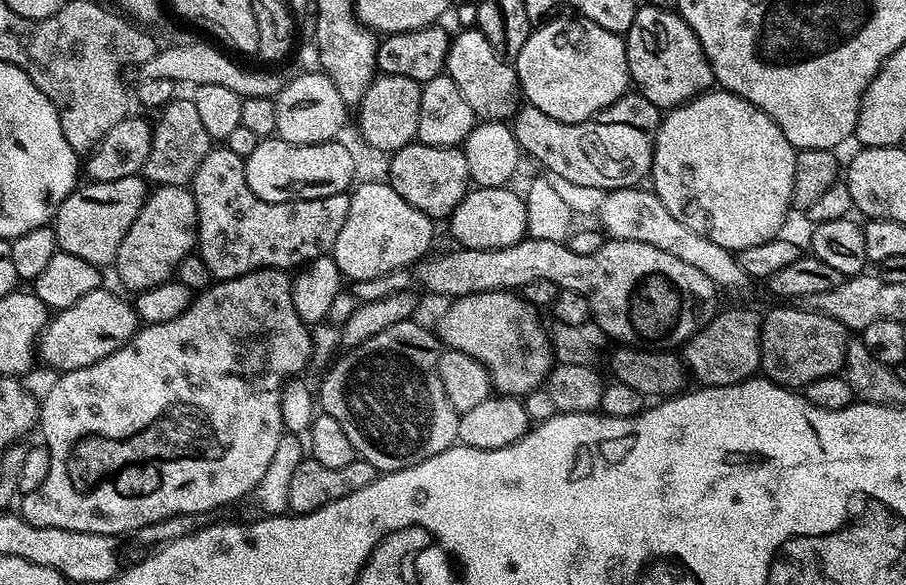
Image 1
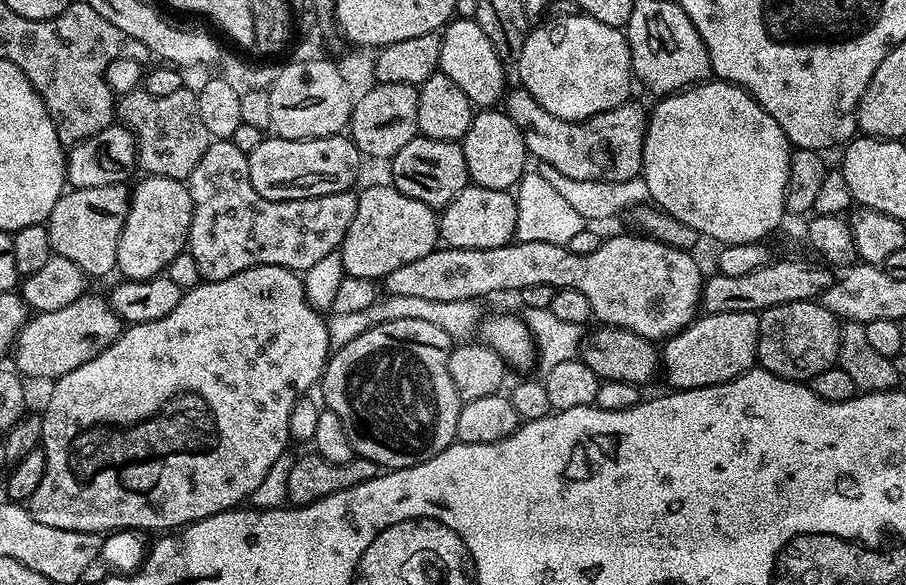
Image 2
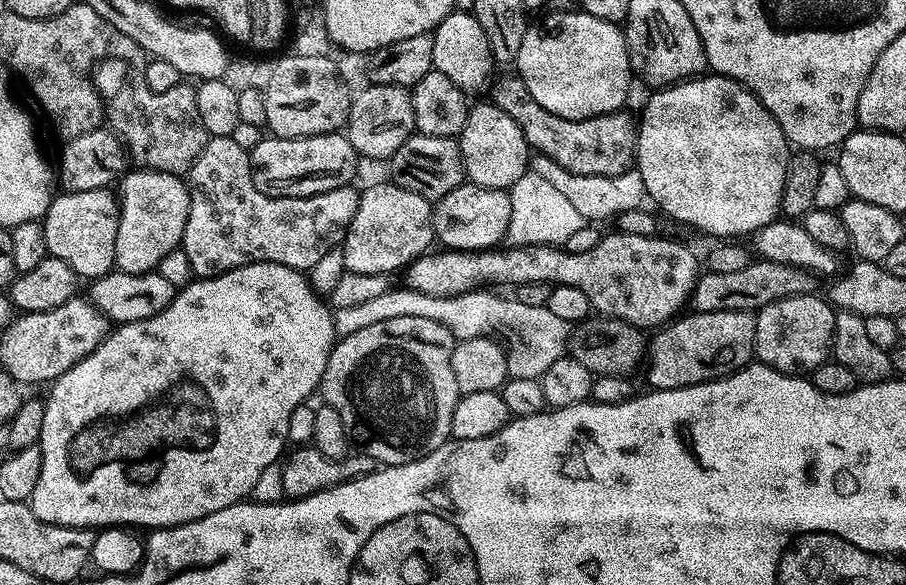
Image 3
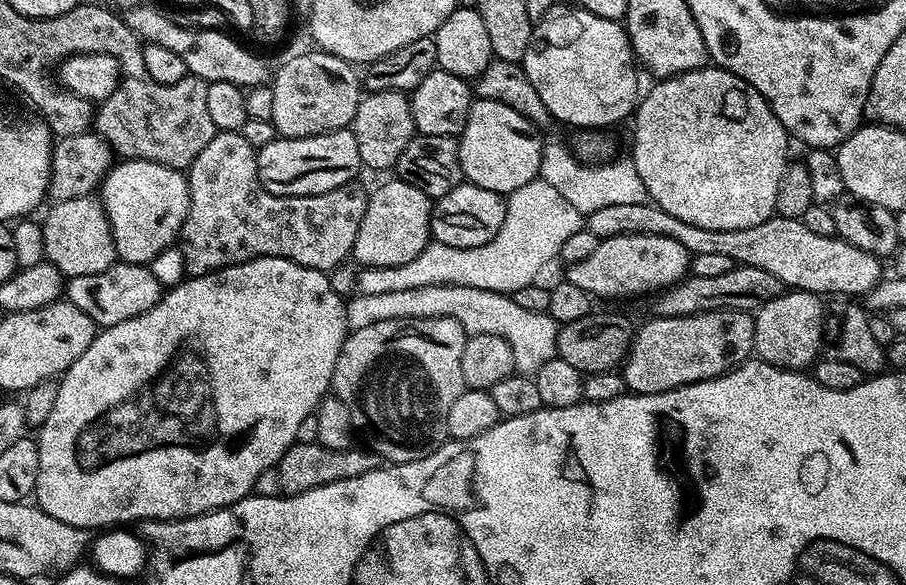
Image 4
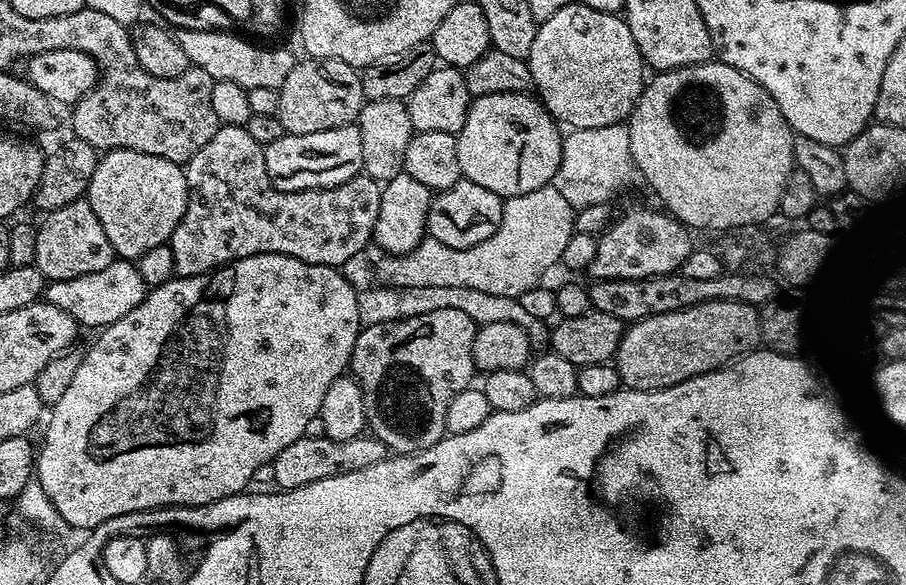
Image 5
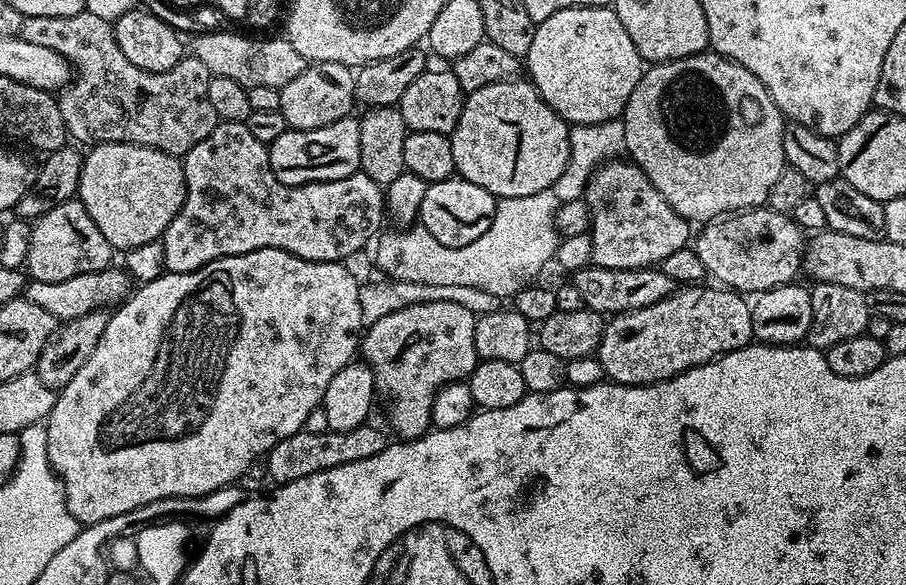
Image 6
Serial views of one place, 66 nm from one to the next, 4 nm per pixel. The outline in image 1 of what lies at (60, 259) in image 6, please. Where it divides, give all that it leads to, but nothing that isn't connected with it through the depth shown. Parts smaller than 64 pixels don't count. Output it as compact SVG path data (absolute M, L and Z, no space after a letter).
M140 174L119 177L117 181L86 184L84 189L73 190L56 209L56 246L59 251L74 254L74 258L82 258L91 264L111 265L122 246L122 238L126 238L126 230L134 226L134 218L138 218L144 201L148 199L150 188Z

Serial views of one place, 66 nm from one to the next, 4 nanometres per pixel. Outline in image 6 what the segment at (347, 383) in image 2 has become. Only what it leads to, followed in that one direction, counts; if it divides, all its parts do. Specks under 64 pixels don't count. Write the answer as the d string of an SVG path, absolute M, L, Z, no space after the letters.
M422 302L418 306L406 306L406 310L394 310L390 314L386 314L386 318L378 318L378 322L367 325L366 331L363 333L359 351L362 353L364 363L370 366L370 370L374 374L374 382L376 383L376 391L381 397L388 399L388 420L392 423L391 431L397 432L401 441L417 440L425 432L432 428L432 407L434 406L434 398L438 394L438 390L447 384L453 384L456 380L467 381L472 375L472 371L476 369L478 357L476 355L476 347L474 346L474 326L476 325L477 313L466 310L466 306L458 306L458 302Z

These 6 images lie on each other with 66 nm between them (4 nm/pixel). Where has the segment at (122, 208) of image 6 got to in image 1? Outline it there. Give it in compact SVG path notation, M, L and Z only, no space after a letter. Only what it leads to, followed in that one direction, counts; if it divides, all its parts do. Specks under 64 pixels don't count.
M160 186L144 201L134 226L126 230L114 269L128 288L143 290L173 279L182 258L193 255L196 248L196 203L187 187Z

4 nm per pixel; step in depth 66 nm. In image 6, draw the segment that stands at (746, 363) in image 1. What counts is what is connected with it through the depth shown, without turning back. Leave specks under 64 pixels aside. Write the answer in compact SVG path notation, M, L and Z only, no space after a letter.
M684 286L671 296L662 298L662 302L654 302L654 306L611 317L605 323L598 349L605 377L617 384L657 384L659 380L669 380L694 366L709 364L719 356L725 356L753 343L751 303L731 288L704 287Z

